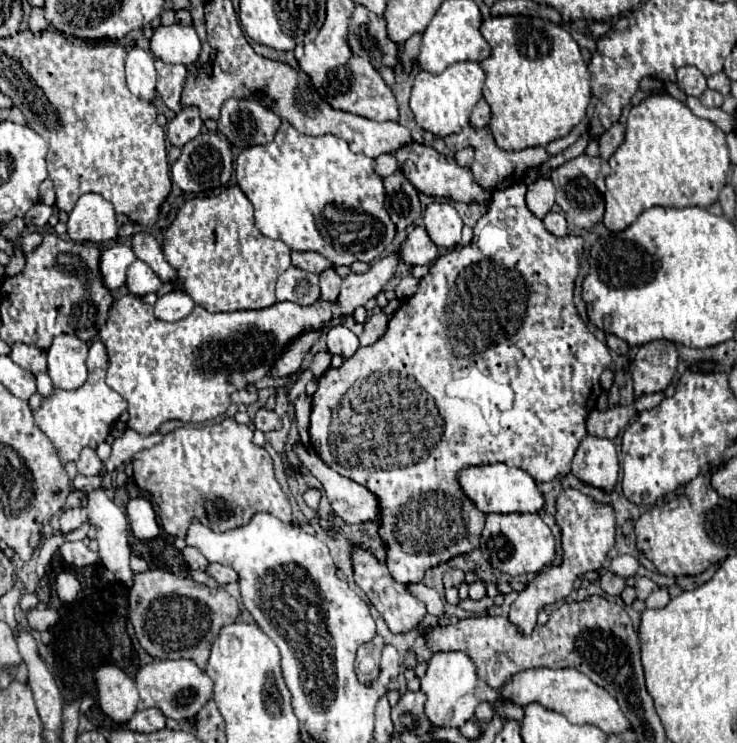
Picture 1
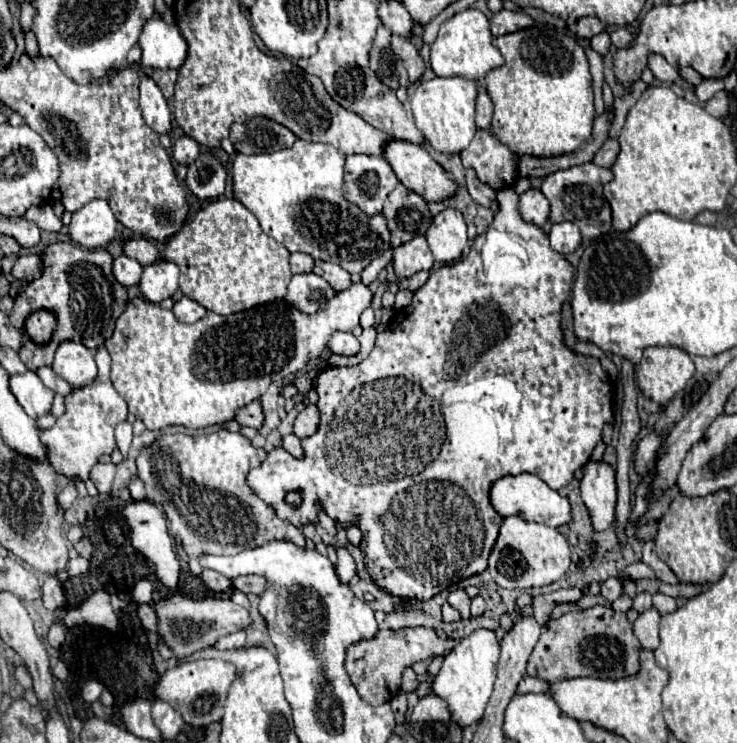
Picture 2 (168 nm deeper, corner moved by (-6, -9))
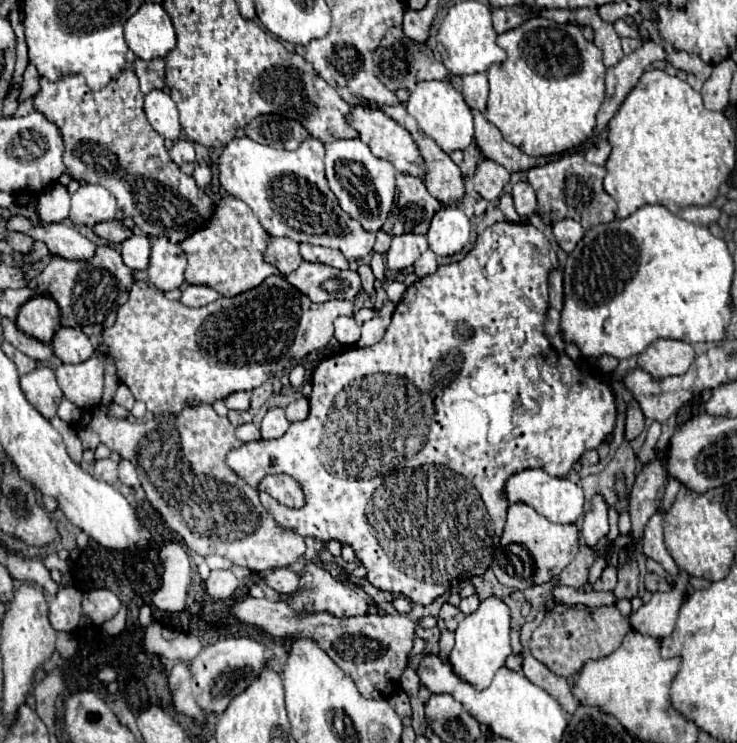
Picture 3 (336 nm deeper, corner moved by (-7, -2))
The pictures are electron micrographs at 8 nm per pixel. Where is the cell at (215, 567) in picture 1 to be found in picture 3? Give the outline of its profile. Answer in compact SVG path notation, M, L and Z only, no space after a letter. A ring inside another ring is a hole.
M278 567L264 573L264 581L268 587L276 589L278 593L292 593L298 589L298 575L288 567Z

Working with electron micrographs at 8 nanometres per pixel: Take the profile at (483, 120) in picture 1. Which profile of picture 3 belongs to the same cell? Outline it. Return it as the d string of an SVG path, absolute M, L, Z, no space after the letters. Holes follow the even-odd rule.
M474 73L462 77L462 93L470 109L478 109L484 113L488 103L488 77L486 73Z

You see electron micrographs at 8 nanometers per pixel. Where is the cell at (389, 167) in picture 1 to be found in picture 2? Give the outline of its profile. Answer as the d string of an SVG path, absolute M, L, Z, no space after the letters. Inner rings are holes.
M345 156L343 198L359 206L367 216L383 212L383 202L397 184L399 180L383 156Z

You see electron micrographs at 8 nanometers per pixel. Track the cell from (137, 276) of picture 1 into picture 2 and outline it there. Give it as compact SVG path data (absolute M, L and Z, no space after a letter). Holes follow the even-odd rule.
M159 258L157 262L143 268L139 288L147 300L157 304L165 298L171 298L177 292L177 280L179 280L179 266L171 260Z

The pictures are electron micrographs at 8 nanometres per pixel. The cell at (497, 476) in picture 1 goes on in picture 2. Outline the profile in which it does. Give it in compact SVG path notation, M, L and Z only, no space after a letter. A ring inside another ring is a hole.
M519 474L519 476L505 476L497 480L491 488L491 504L495 510L505 516L521 516L529 522L539 522L551 528L559 528L571 522L571 504L565 496L561 496L557 490L551 490L541 478L535 474Z

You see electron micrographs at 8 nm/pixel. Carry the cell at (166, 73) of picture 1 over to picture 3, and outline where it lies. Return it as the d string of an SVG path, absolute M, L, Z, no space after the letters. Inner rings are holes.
M136 59L134 73L140 79L142 93L166 87L166 65L164 65L164 59L150 59L150 61Z

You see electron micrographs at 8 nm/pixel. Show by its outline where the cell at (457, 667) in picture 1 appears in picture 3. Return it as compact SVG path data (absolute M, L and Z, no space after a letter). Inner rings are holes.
M490 597L490 599L484 599L472 615L468 615L462 623L458 623L456 645L448 661L454 673L462 681L468 681L476 691L480 691L490 685L492 677L504 665L510 651L512 651L510 647L510 609L498 597Z

